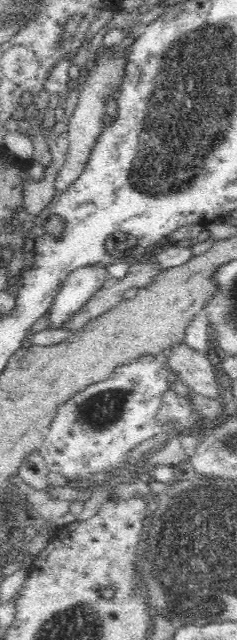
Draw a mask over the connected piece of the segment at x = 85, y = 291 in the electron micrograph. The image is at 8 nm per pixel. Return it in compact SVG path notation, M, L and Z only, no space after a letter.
M95 264L69 274L48 310L51 329L61 329L77 310L86 306L110 276L106 267Z

